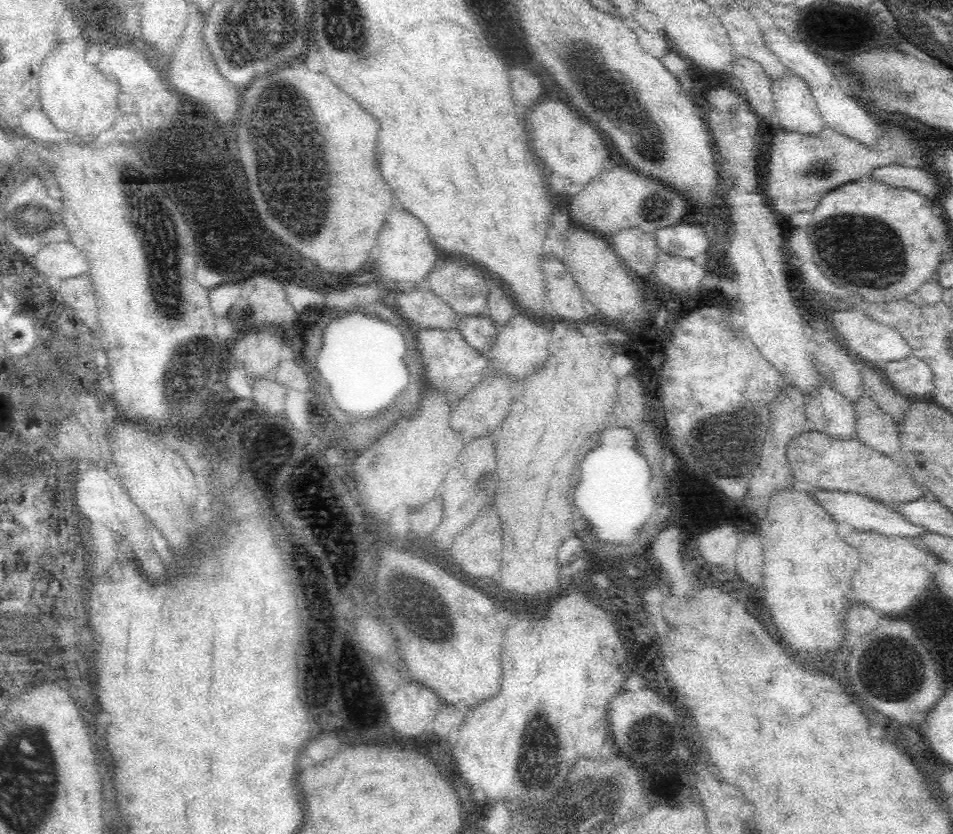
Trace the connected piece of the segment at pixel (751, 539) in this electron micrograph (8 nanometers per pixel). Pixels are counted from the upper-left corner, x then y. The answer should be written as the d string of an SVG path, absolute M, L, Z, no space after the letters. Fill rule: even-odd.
M754 532L744 533L741 536L742 544L736 552L736 568L738 574L748 580L750 584L758 584L760 580L760 570L764 564L764 550L761 535ZM760 566L760 568L752 568Z

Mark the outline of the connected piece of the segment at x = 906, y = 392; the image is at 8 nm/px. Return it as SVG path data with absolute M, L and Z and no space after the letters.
M916 355L887 361L882 367L899 397L931 397L933 394L935 389L933 370L925 360Z

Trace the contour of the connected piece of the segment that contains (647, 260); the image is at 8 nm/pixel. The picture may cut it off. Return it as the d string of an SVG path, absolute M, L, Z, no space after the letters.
M626 226L614 230L607 239L627 269L642 276L652 275L651 265L656 256L657 246L654 233L646 232L637 226Z

